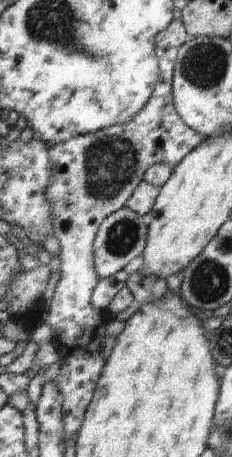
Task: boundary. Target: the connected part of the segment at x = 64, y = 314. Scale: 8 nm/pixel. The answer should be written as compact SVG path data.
M174 19L174 23L156 37L156 53L162 75L152 101L148 101L146 109L138 117L126 125L114 125L98 133L74 137L68 143L54 145L50 151L58 167L56 177L48 189L48 201L54 209L54 237L60 241L62 273L46 323L52 325L54 341L62 355L62 367L56 381L64 397L66 441L70 437L76 439L82 425L86 423L86 413L94 401L94 395L98 393L98 385L106 367L100 351L106 339L104 327L108 325L108 317L92 303L94 291L100 283L94 261L98 231L110 215L128 207L130 197L134 197L152 165L174 163L174 167L178 167L190 153L194 153L194 149L198 149L198 145L204 143L202 135L182 119L174 99L174 75L180 47L192 39L194 37L188 33L182 19Z

